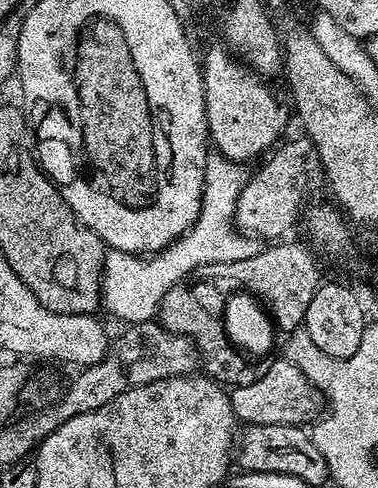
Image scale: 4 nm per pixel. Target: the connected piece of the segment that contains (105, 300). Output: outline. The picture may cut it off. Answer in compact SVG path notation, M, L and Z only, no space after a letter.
M215 151L209 152L198 219L168 248L144 256L119 251L109 252L105 256L102 282L102 305L105 310L108 308L114 316L124 321L151 322L166 291L170 291L172 285L183 282L183 277L191 269L193 272L202 265L215 265L218 261L250 259L260 252L261 242L238 228L236 204L250 176L249 170L244 170L240 165L243 164L239 160Z

